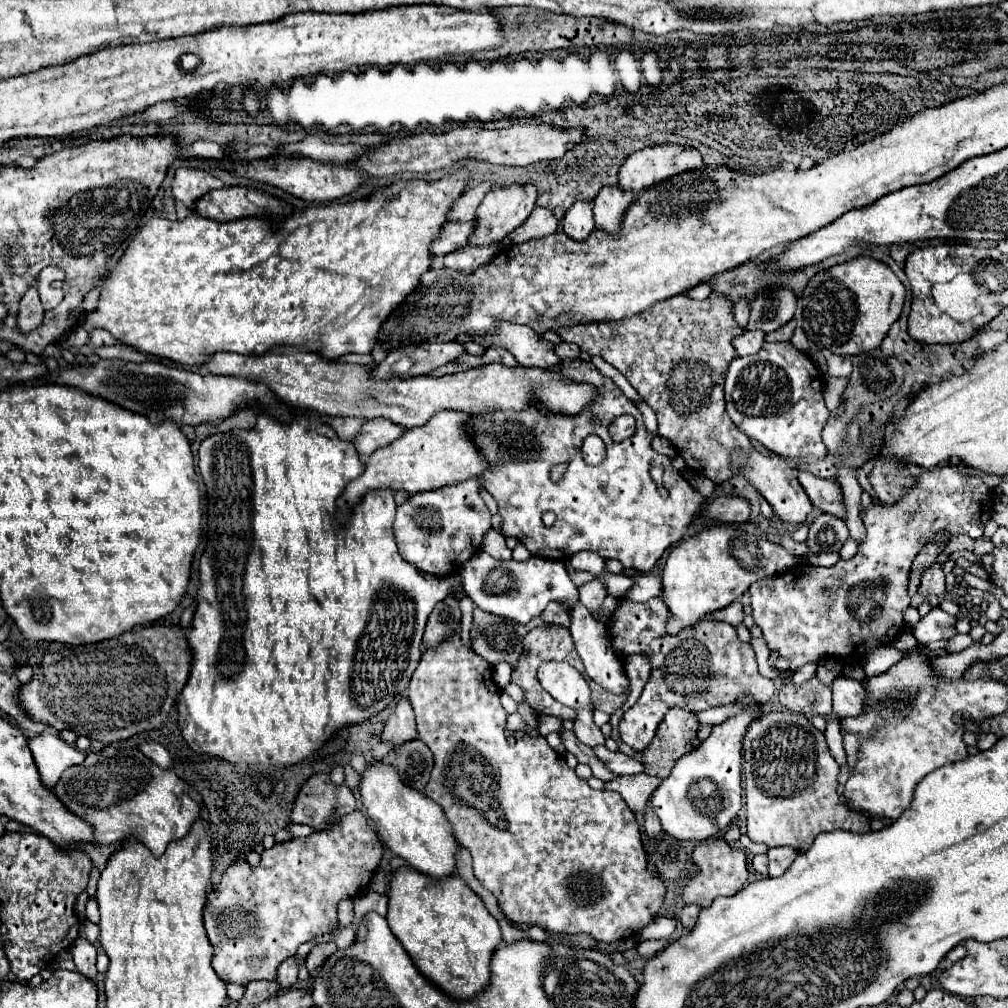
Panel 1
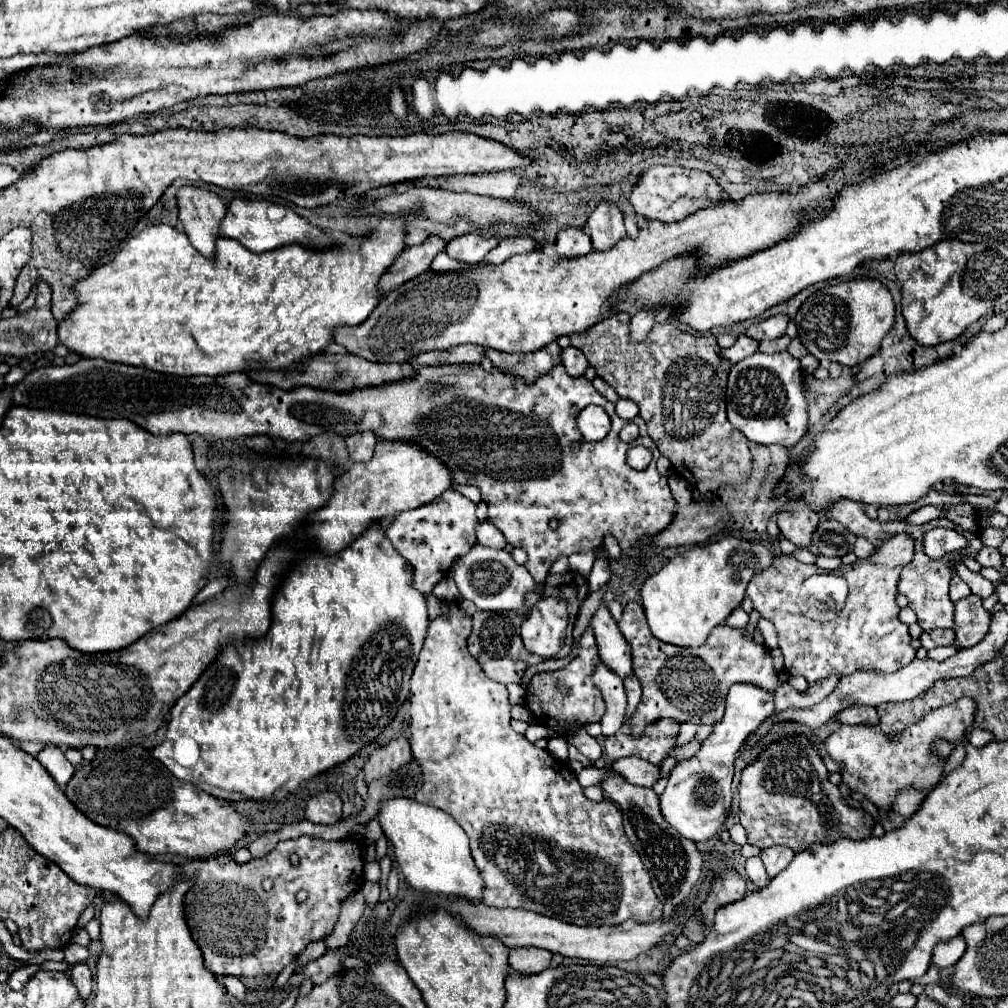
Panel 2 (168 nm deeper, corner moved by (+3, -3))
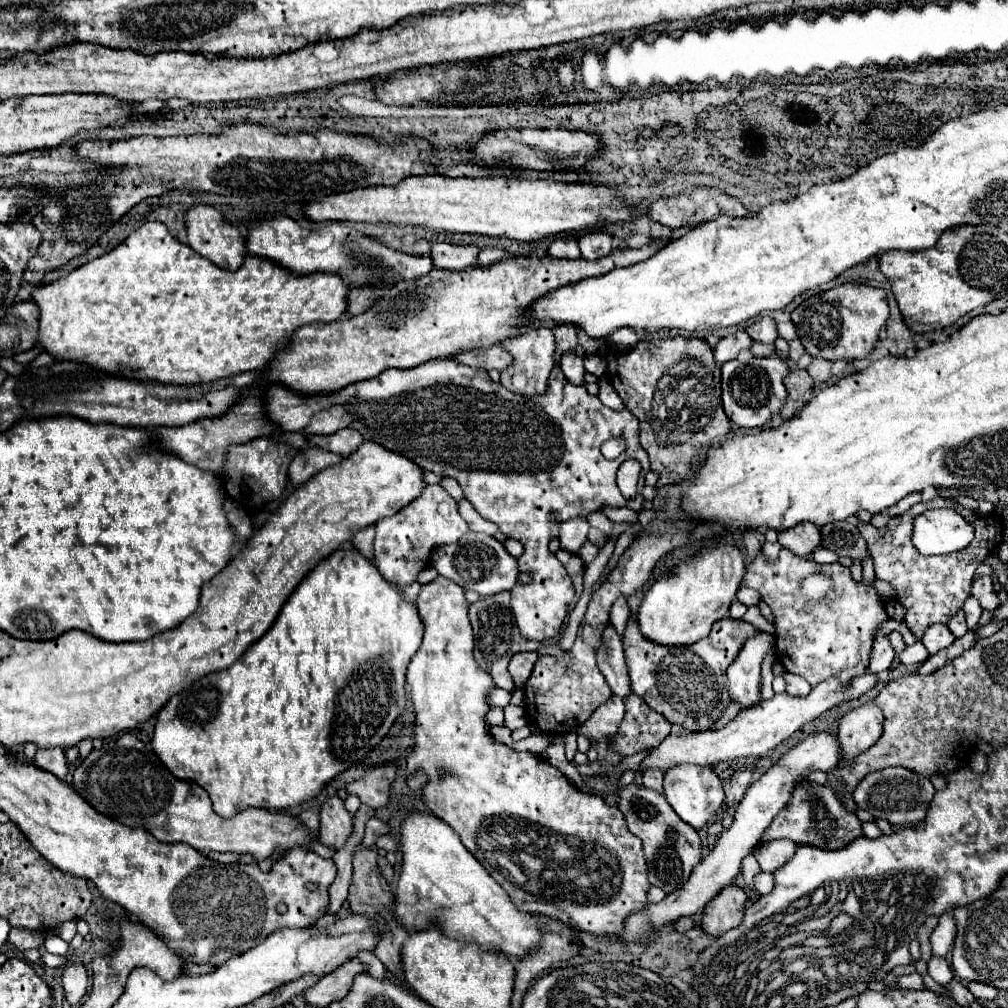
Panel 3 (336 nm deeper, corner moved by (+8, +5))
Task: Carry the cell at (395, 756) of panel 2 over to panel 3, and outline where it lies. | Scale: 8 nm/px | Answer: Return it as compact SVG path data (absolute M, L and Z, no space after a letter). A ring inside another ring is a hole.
M385 764L369 770L359 782L347 786L347 794L355 794L363 804L371 808L385 808L389 804L389 786L395 778L395 764Z

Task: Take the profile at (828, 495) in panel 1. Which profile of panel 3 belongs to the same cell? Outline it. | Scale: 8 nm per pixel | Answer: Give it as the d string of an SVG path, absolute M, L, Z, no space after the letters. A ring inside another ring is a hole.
M937 496L930 501L915 504L905 514L891 518L889 524L881 530L871 524L863 524L863 522L859 524L859 532L863 534L869 546L869 556L873 560L875 574L879 580L885 580L893 586L895 600L905 608L905 624L917 640L923 638L925 630L931 624L939 624L939 622L947 624L949 618L957 610L961 610L963 602L971 596L971 578L975 576L979 564L983 564L987 554L991 556L997 552L1001 544L1001 536L1003 536L1003 526L1005 526L1005 520L1001 514L987 514L987 518L983 518L971 510L962 509L949 498L946 498L946 501L944 499ZM945 507L956 509L967 521L971 522L971 526L975 526L975 538L962 551L943 554L943 556L921 556L919 550L911 542L913 520L927 510Z

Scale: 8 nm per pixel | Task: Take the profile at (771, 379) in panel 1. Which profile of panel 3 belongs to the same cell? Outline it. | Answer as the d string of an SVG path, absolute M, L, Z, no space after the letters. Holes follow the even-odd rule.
M779 356L771 358L747 358L747 360L731 360L725 362L723 368L723 408L727 418L743 428L759 428L771 422L773 414L779 414L779 408L787 400L787 390L783 378L787 376L789 368L785 360Z

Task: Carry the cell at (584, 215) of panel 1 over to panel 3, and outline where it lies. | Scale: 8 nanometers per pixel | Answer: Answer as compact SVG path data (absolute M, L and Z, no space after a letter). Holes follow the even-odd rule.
M573 236L553 240L549 244L549 248L547 248L547 254L551 258L569 258L569 260L581 258L581 252L579 252L579 246L577 246L577 238L573 238Z

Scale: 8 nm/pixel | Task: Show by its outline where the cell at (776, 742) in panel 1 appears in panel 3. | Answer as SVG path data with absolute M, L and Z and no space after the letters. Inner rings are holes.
M803 780L793 790L791 802L777 814L775 824L765 830L763 840L767 842L777 838L789 838L799 846L841 850L859 836L863 836L861 820L853 812L845 810L839 796L833 794L833 790L829 790L825 784L809 784L809 780Z

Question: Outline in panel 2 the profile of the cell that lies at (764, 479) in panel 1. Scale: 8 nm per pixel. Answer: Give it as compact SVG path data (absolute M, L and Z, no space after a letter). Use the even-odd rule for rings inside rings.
M788 502L782 510L776 512L776 520L784 538L794 542L798 548L808 548L820 516L804 502Z

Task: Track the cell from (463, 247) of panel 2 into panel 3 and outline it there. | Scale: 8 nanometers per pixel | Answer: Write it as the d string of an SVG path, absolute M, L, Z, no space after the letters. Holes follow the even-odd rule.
M433 244L431 246L431 260L435 268L445 268L445 270L465 270L473 268L477 264L477 254L479 248L469 244L469 246L455 246L455 244Z

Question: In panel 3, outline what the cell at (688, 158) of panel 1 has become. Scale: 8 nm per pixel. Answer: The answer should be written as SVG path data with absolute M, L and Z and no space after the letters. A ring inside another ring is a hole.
M695 188L675 198L661 198L651 206L651 220L669 228L695 228L717 216L747 218L749 212L737 198L721 194L715 188Z

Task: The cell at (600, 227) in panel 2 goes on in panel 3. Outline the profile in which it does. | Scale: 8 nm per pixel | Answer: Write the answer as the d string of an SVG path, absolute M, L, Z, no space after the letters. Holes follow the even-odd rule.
M587 232L579 238L579 250L581 250L581 256L589 260L597 260L597 258L603 258L607 256L613 248L611 248L611 236L607 232Z

